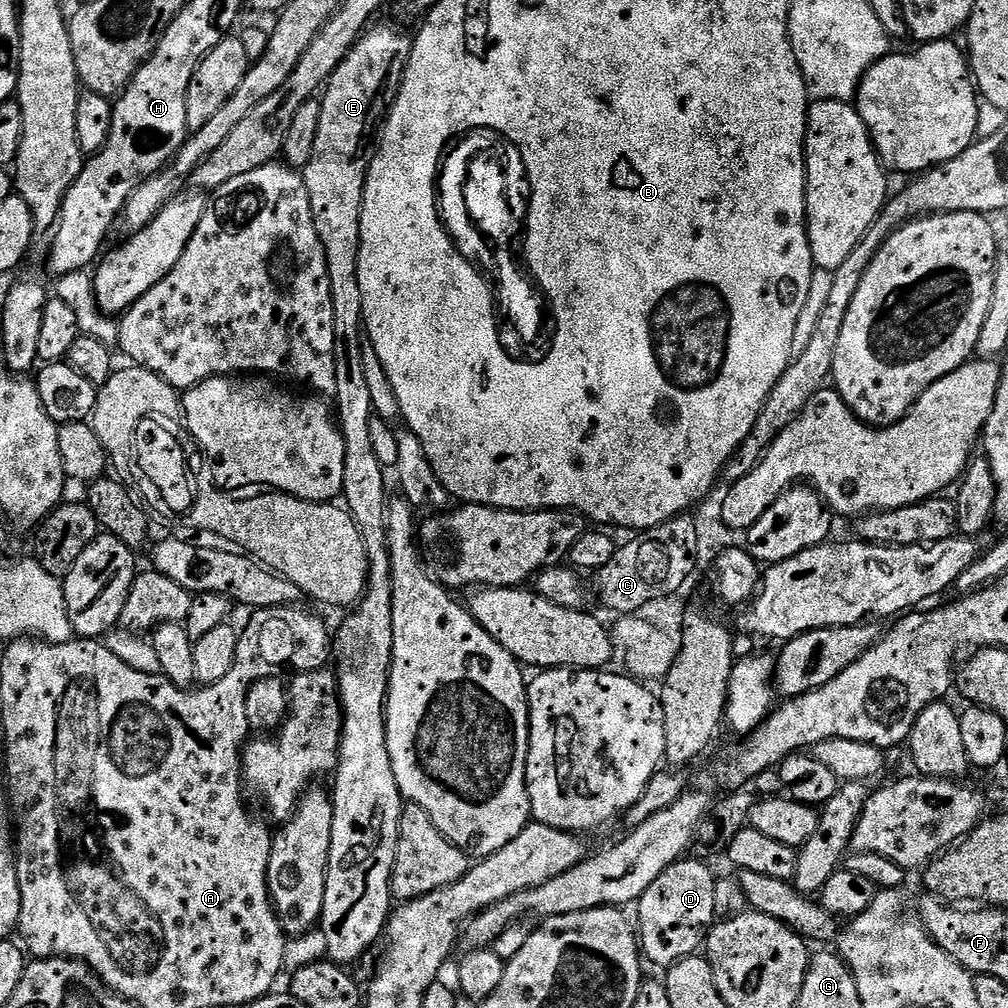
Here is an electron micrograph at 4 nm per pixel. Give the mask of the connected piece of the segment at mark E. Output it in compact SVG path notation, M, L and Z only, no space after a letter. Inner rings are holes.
M376 27L365 31L328 79L320 100L314 154L302 169L306 190L310 194L314 226L326 254L330 292L334 298L334 408L346 442L342 504L358 526L368 563L368 586L359 602L347 613L349 616L344 625L335 629L332 641L334 671L340 684L340 704L344 710L344 730L340 735L340 761L334 773L336 789L333 787L330 792L334 806L334 834L330 834L326 898L318 928L326 934L327 959L341 966L352 966L355 960L362 959L364 951L379 936L381 939L385 935L388 917L394 908L392 871L398 850L398 826L405 806L394 778L390 750L386 746L388 679L394 650L388 545L390 495L384 481L386 468L378 462L372 437L374 413L362 362L366 340L362 335L364 311L362 290L358 286L358 258L366 174L380 146L390 105L400 93L400 80L412 53L413 37L407 36L400 28Z

